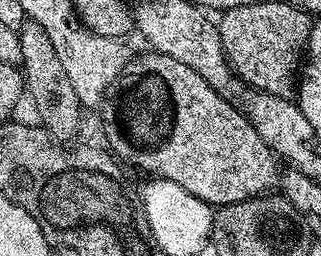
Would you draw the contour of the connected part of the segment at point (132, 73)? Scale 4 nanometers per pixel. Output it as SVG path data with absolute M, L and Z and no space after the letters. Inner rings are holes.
M146 51L143 57L131 56L118 77L107 87L101 113L106 141L119 162L127 161L143 169L151 178L172 180L211 207L269 194L279 184L279 162L268 143L256 135L256 127L252 127L237 105L225 101L204 78L192 71L192 67L172 59L172 55Z

